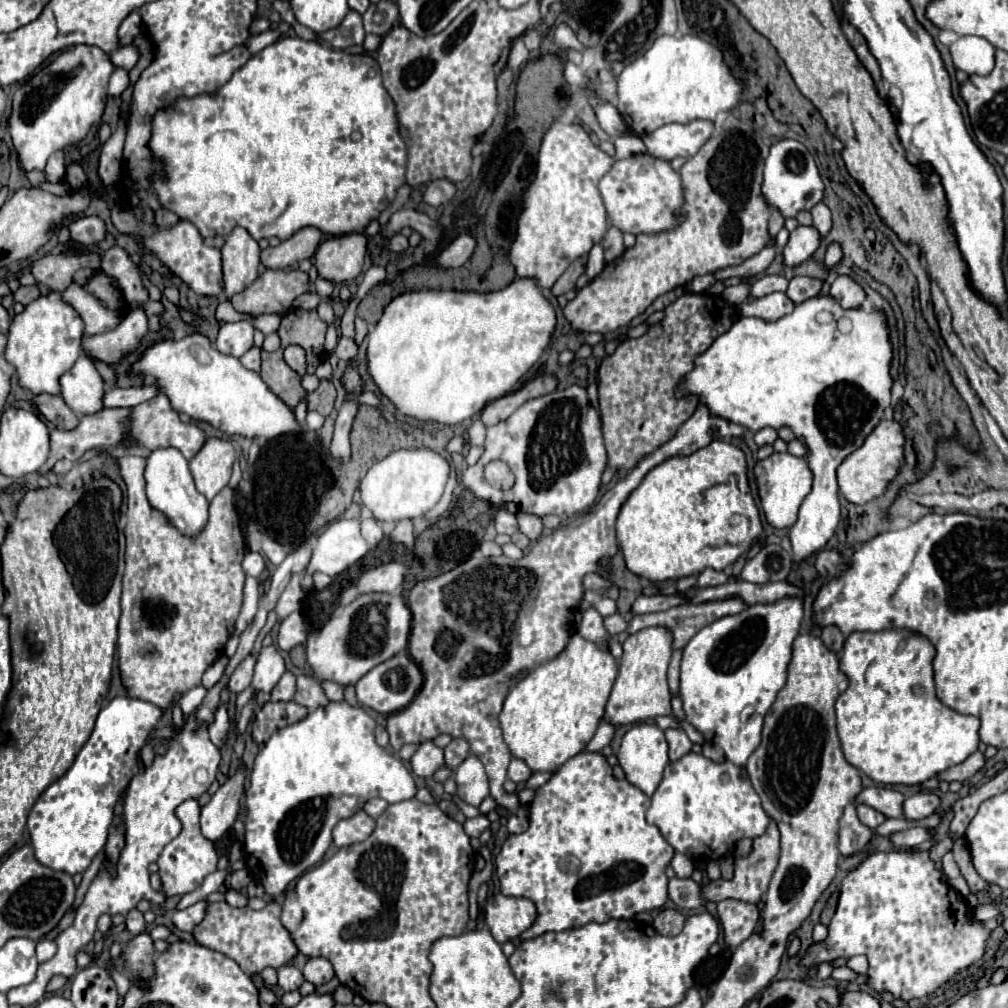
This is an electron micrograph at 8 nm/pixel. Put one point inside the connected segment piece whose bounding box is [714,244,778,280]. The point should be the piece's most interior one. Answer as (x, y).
(757, 264)

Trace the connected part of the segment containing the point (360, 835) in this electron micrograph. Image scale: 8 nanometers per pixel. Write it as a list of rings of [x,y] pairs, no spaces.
[[[358,810],[354,816],[340,820],[334,826],[334,830],[332,830],[334,844],[338,848],[344,848],[344,846],[350,846],[354,842],[362,842],[370,836],[374,826],[376,826],[376,822],[364,810]]]

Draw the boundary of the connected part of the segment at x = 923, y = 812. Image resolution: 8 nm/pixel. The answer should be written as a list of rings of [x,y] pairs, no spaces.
[[[918,792],[910,798],[906,798],[904,802],[904,816],[908,820],[924,820],[930,814],[936,812],[936,808],[940,806],[940,798],[932,792]]]

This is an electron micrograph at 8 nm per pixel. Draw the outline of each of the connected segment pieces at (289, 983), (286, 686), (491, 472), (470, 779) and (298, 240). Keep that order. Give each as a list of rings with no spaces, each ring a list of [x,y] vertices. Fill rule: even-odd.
[[[286,964],[282,968],[278,968],[278,986],[284,990],[284,992],[290,992],[290,990],[298,990],[300,984],[304,982],[304,976],[298,968]]]
[[[286,672],[286,674],[280,678],[280,682],[274,686],[274,690],[272,690],[272,700],[274,700],[274,702],[276,702],[276,700],[292,700],[294,692],[296,692],[296,676],[294,676],[292,672]]]
[[[488,464],[486,466],[486,480],[500,490],[510,490],[514,486],[514,474],[512,472],[504,472],[504,464],[500,468],[500,464]]]
[[[468,756],[454,772],[454,780],[458,786],[458,798],[466,804],[480,806],[480,802],[488,796],[488,778],[482,762],[476,756]]]
[[[302,228],[292,238],[280,242],[278,246],[264,248],[262,256],[260,256],[260,262],[266,268],[272,268],[272,270],[288,268],[288,266],[292,266],[292,264],[296,264],[304,258],[312,258],[318,244],[320,244],[320,240],[322,240],[320,230]]]

